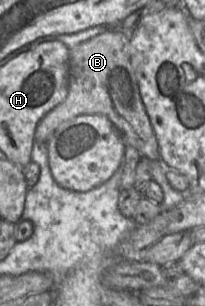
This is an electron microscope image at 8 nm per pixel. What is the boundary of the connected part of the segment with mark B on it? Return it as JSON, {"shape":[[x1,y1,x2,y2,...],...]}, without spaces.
{"shape":[[111,28,70,50,67,96,39,121,35,141,46,144,61,124,86,114,105,116,123,136,126,146,136,148,150,161,160,160,159,145,131,65,129,32]]}

